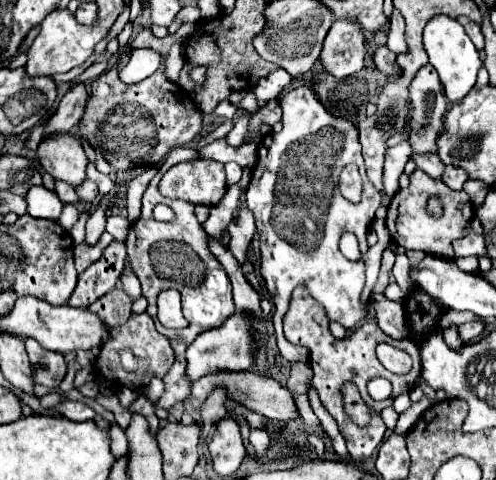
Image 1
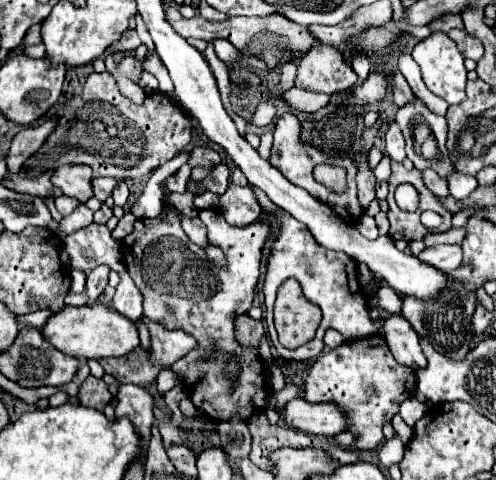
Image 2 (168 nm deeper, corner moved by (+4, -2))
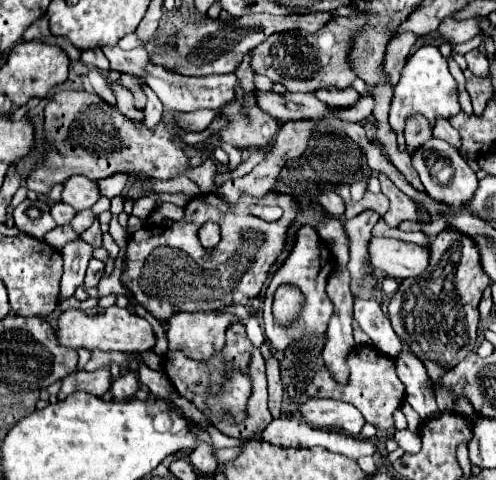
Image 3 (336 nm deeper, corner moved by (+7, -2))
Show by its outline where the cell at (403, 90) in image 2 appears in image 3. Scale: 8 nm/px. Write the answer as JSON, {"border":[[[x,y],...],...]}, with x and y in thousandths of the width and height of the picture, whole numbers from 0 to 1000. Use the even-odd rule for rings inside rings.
{"border":[[[835,240],[819,256],[815,285],[819,285],[823,319],[831,319],[835,310],[843,310],[847,302],[855,302],[871,285],[871,265],[867,265],[867,256],[859,248],[847,248],[847,240]]]}

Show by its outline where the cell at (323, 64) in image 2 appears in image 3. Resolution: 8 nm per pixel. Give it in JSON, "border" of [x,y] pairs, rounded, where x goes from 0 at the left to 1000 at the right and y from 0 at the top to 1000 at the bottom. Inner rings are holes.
{"border":[[[710,177],[698,185],[685,185],[685,190],[673,190],[673,181],[653,181],[653,185],[637,190],[633,202],[641,202],[645,210],[653,210],[665,223],[706,223],[722,210],[726,194]]]}

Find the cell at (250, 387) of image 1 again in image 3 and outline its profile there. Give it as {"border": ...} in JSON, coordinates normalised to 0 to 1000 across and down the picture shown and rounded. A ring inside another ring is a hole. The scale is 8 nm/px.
{"border":[[[621,831],[617,840],[605,840],[601,856],[629,890],[685,894],[714,910],[726,902],[734,885],[730,860],[706,840],[681,831]]]}

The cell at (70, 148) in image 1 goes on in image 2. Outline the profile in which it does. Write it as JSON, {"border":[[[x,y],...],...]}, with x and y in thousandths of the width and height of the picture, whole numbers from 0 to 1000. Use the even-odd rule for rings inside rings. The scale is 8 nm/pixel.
{"border":[[[119,348],[103,377],[127,398],[127,406],[155,415],[159,423],[175,423],[188,410],[183,365],[188,356],[175,348]]]}

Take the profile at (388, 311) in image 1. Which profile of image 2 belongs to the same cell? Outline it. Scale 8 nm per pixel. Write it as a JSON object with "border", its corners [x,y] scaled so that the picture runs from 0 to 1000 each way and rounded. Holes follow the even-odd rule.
{"border":[[[788,656],[776,665],[776,710],[800,756],[833,773],[861,765],[861,748],[849,731],[845,702],[808,656]]]}

